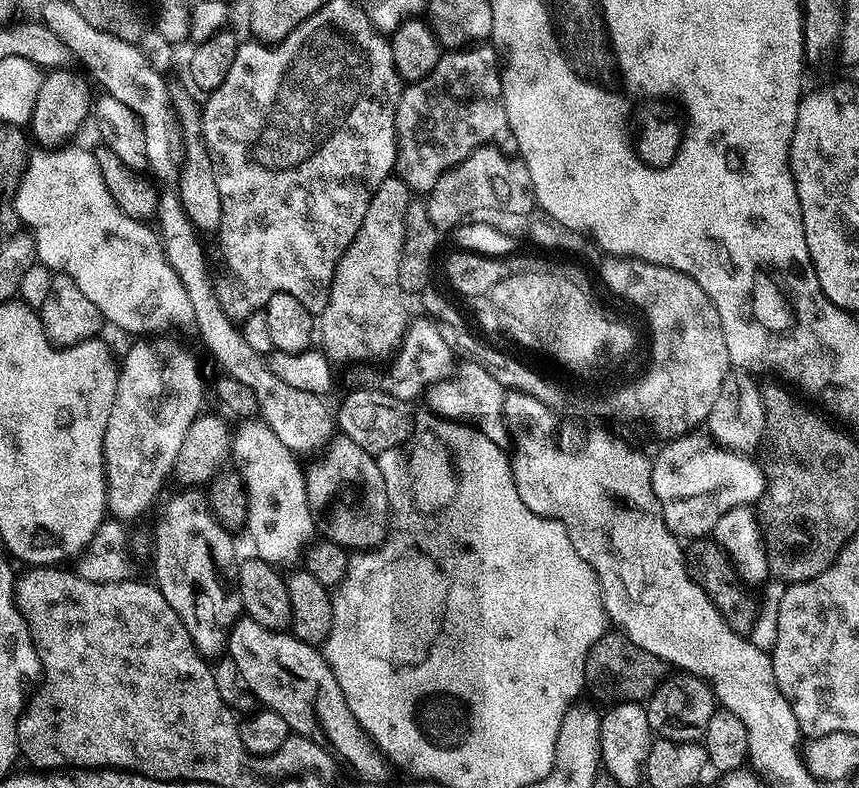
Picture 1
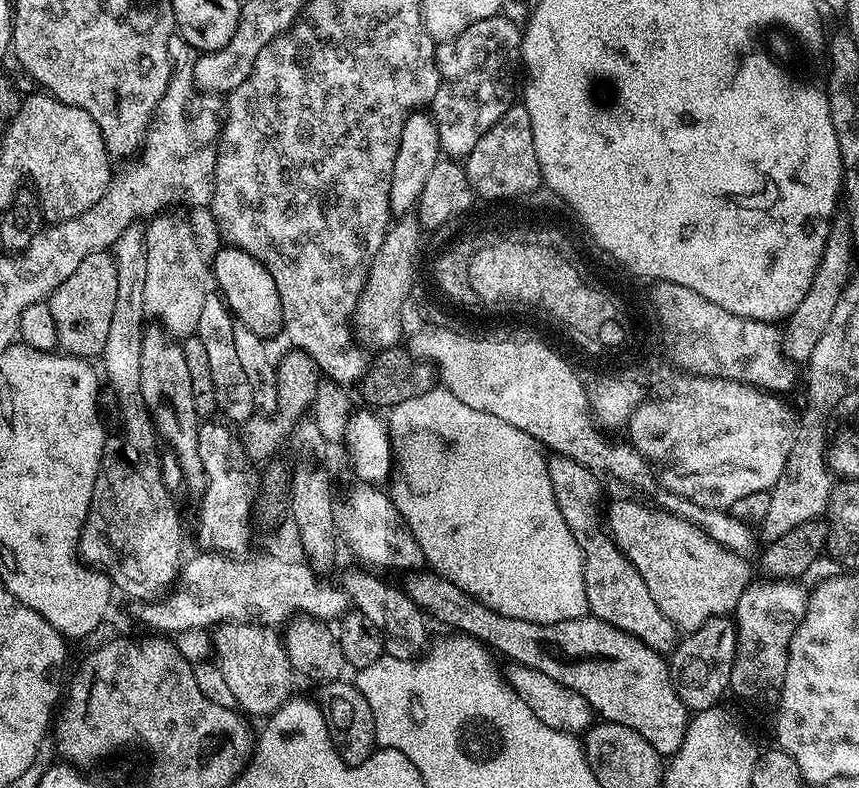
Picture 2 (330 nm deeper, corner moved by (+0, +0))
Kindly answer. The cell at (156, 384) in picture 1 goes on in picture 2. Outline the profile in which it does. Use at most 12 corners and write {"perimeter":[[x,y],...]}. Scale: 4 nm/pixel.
{"perimeter":[[176,216],[147,221],[145,310],[196,335],[208,264]]}

